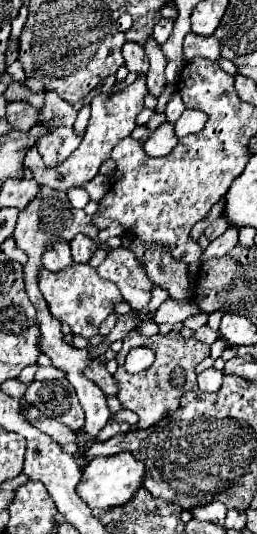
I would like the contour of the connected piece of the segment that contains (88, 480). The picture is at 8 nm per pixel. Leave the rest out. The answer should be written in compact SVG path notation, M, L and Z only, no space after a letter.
M119 452L115 456L97 456L85 464L81 486L77 486L77 494L81 494L81 500L85 500L91 508L123 506L133 498L133 494L141 486L143 472L145 466L135 460L129 452Z

